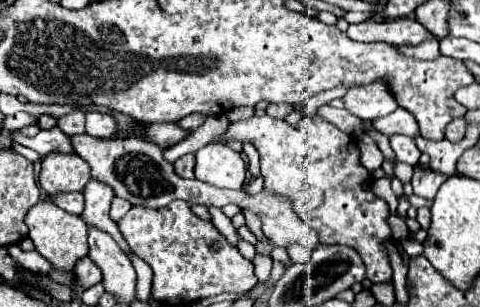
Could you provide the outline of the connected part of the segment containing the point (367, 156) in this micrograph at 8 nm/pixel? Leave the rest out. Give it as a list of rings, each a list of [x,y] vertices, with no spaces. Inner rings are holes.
[[[366,135],[366,139],[360,141],[360,151],[362,151],[362,165],[368,171],[380,169],[382,161],[384,161],[384,155],[382,155],[382,151],[378,149],[378,145],[376,145],[376,141],[372,137]]]

